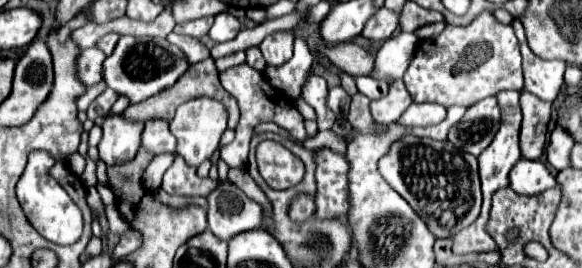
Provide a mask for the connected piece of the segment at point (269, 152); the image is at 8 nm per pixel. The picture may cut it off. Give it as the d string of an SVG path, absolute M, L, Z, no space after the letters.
M264 140L258 144L256 160L262 178L276 190L292 188L304 176L304 164L300 158L273 140Z

